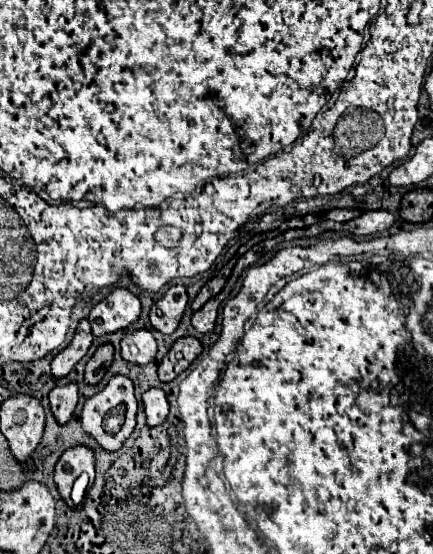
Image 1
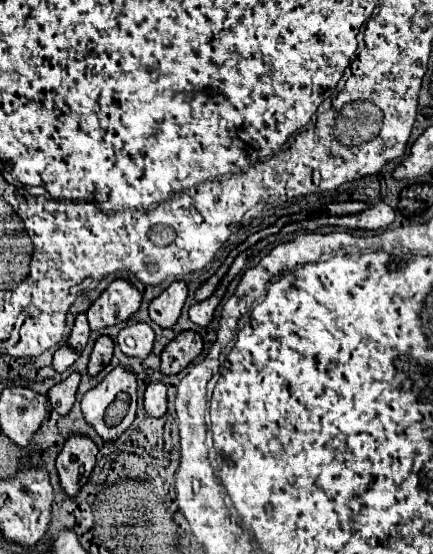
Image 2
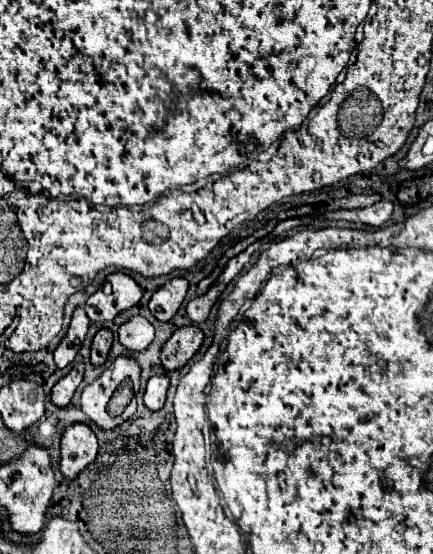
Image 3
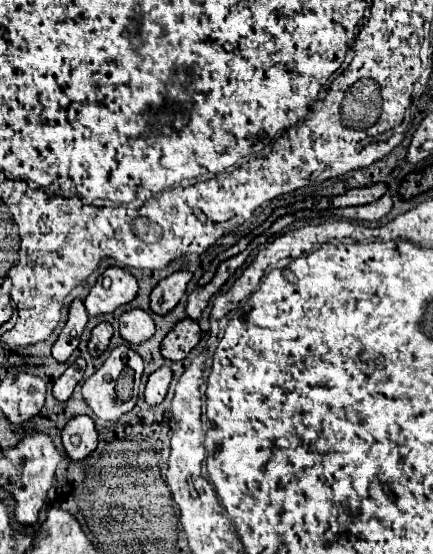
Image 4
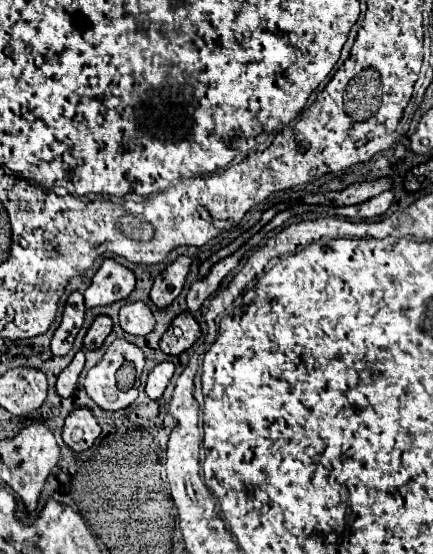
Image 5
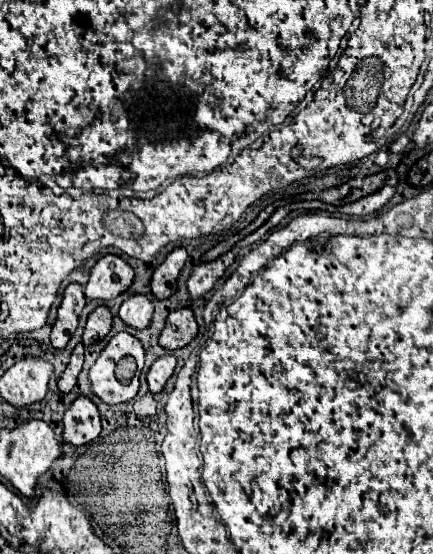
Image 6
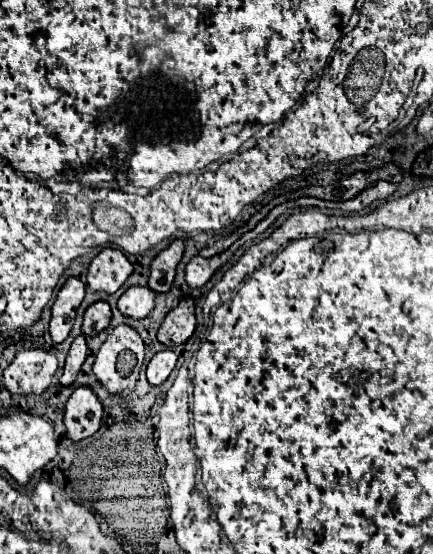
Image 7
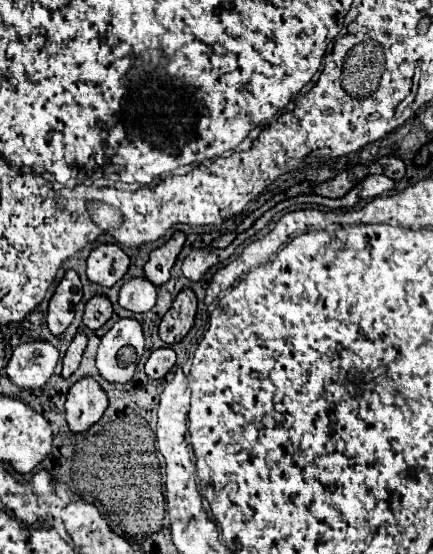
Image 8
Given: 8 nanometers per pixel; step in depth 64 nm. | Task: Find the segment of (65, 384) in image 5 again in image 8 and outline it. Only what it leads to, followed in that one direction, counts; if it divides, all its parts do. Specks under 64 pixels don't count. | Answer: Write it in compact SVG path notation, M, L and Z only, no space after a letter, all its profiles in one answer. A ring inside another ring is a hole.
M78 332L76 334L76 338L72 340L72 344L70 344L70 348L68 348L68 352L66 352L66 356L64 356L64 360L62 360L62 376L64 378L70 378L74 372L76 372L76 368L80 366L80 360L82 360L82 354L84 354L84 348L86 348L86 334L84 332Z

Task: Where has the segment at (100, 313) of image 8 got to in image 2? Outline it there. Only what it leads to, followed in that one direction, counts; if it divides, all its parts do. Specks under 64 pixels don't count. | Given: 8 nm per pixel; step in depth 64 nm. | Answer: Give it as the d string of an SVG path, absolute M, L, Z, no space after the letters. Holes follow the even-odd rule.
M100 336L92 354L90 354L90 362L88 362L88 376L98 376L100 370L112 360L112 352L114 352L114 342L110 336Z

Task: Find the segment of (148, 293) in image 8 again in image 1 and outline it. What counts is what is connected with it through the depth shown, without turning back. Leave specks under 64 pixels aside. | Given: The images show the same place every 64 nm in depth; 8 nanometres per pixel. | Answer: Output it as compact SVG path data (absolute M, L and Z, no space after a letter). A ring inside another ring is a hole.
M126 330L126 336L122 340L122 352L120 352L122 360L146 366L154 360L156 352L158 352L158 346L156 346L152 332L148 332L148 330L136 330L136 332Z

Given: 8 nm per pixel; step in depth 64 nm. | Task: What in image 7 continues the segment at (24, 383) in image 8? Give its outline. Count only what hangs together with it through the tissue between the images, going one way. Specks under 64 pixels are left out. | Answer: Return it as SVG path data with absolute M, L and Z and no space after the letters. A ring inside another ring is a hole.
M38 348L22 350L4 370L2 384L10 394L42 394L50 386L56 368L58 360L54 352L44 352Z

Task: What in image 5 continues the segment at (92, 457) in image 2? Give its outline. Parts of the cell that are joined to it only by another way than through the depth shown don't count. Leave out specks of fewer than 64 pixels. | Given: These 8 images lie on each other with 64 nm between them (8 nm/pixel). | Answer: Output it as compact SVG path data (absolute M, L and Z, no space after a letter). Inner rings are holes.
M76 408L64 422L62 438L64 444L74 454L80 454L90 446L94 446L98 436L100 436L100 426L88 408Z

